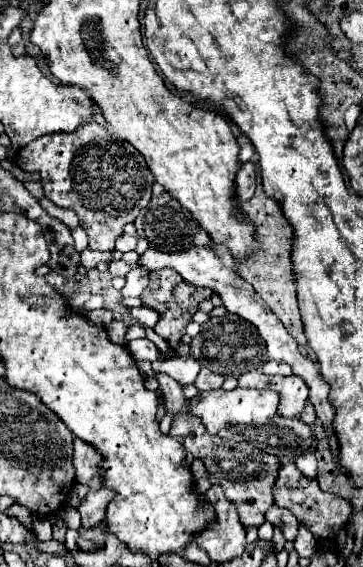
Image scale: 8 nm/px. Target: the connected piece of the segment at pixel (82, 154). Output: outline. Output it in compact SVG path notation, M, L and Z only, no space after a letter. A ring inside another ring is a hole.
M98 123L78 127L74 133L40 137L40 141L32 141L32 145L18 151L16 163L28 173L40 173L46 197L78 215L88 235L88 247L96 251L112 251L116 237L122 235L122 227L132 223L152 197L154 175L144 157L128 141L114 139Z

